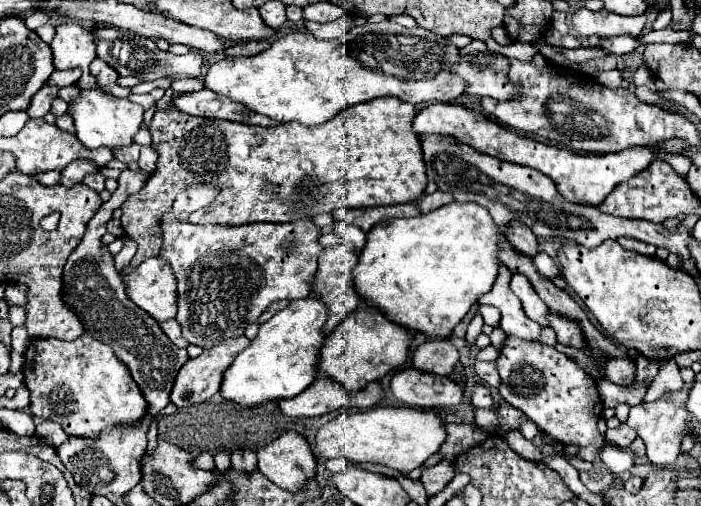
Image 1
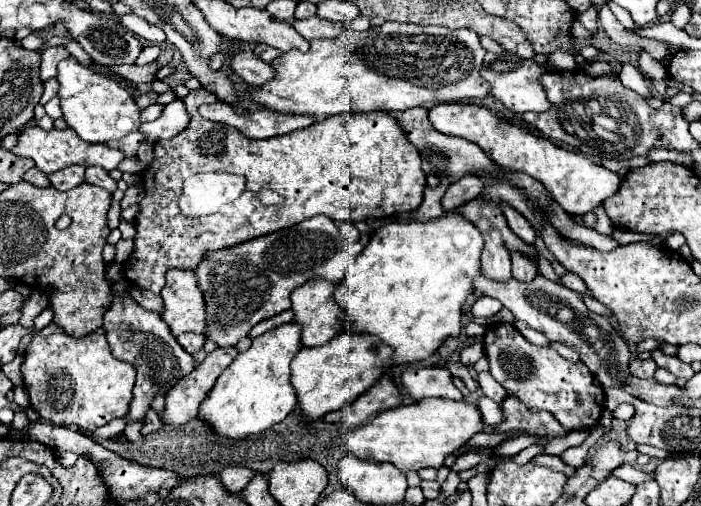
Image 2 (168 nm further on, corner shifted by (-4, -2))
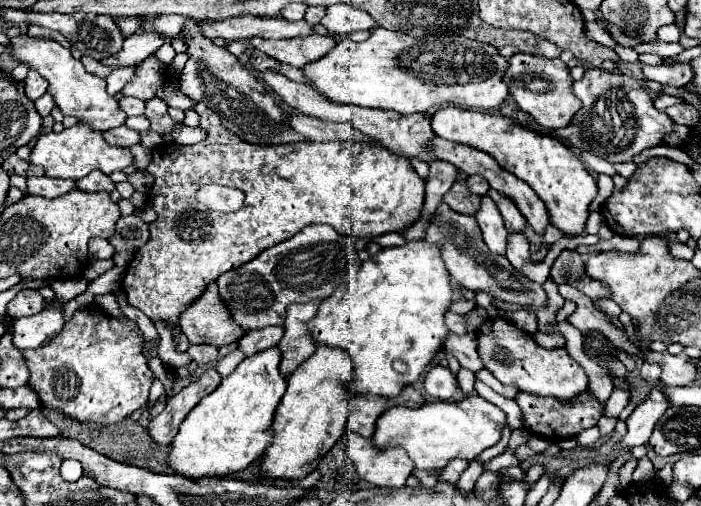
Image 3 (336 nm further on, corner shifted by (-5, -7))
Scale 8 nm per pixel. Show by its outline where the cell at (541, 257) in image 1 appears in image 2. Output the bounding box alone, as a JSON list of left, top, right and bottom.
[561,273,591,295]

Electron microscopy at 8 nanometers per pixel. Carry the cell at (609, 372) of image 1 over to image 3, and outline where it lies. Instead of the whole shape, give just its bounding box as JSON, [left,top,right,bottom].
[640,362,660,384]

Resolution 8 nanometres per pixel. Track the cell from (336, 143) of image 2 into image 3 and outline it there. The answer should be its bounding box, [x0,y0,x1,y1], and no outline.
[122,104,424,324]

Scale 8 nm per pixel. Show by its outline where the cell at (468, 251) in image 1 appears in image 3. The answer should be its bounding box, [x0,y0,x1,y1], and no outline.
[310,240,456,396]

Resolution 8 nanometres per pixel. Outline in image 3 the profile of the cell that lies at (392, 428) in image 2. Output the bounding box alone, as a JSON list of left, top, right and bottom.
[372,396,504,470]

